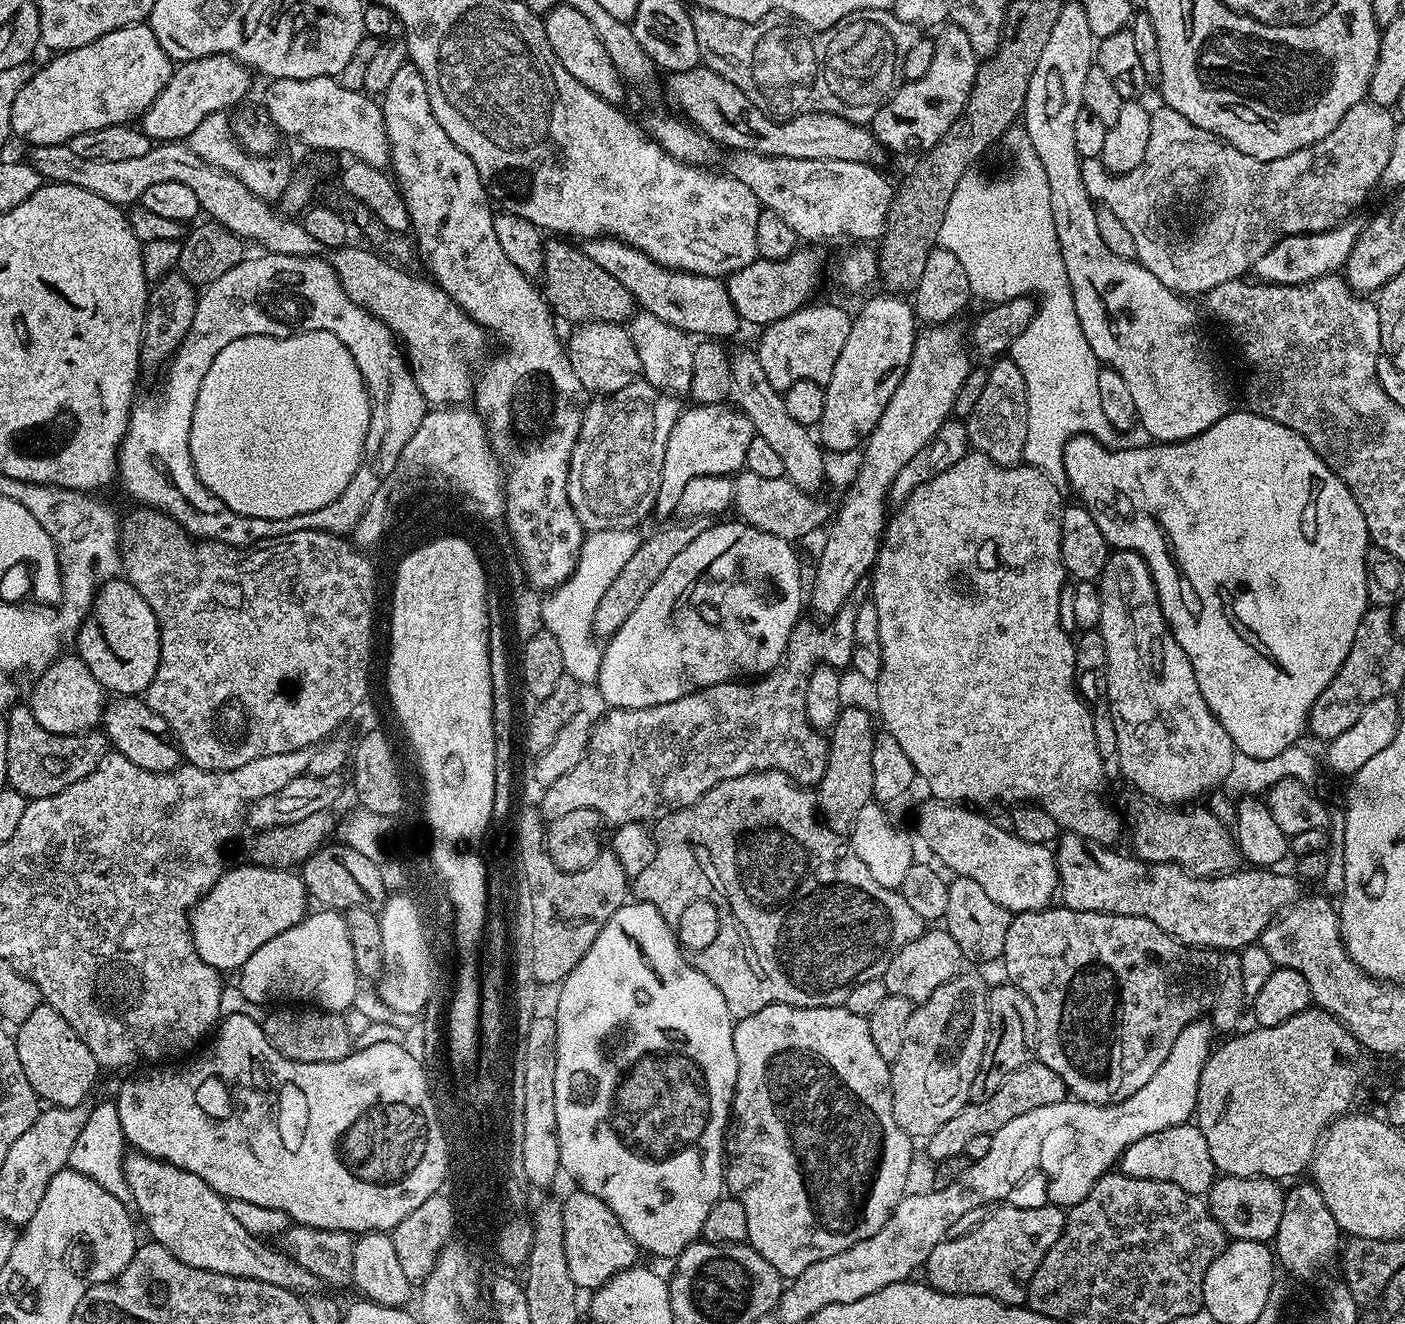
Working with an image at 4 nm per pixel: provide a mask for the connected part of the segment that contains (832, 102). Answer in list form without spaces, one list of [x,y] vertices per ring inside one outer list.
[[[693,7],[690,15],[692,17],[692,25],[694,26],[694,34],[698,38],[700,64],[703,67],[714,70],[714,74],[722,74],[722,78],[726,78],[726,82],[734,82],[734,86],[738,86],[738,90],[742,90],[742,94],[746,94],[746,98],[750,98],[750,102],[754,102],[754,106],[758,106],[758,110],[762,110],[762,114],[779,121],[790,120],[793,116],[801,116],[807,112],[829,112],[835,116],[846,118],[852,124],[861,126],[871,125],[874,114],[878,114],[880,107],[892,97],[893,92],[896,91],[901,83],[900,71],[902,70],[902,62],[906,59],[910,46],[914,46],[914,42],[918,42],[922,38],[921,29],[910,26],[910,22],[902,22],[887,8],[854,12],[844,20],[838,21],[834,27],[821,29],[812,28],[805,21],[786,12],[770,12],[756,23],[728,17],[726,14],[716,13],[712,9],[700,7]]]

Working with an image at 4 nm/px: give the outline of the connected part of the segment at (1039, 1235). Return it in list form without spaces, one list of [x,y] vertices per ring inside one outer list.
[[[1049,1202],[1038,1209],[1000,1206],[992,1211],[996,1210],[965,1236],[940,1240],[930,1250],[926,1280],[931,1287],[955,1296],[989,1296],[1006,1306],[1020,1306],[1027,1301],[1034,1270],[1062,1234],[1065,1209]]]

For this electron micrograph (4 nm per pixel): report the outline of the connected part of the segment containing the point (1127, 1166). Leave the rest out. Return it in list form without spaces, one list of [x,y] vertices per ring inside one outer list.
[[[1192,1122],[1170,1126],[1138,1138],[1138,1142],[1129,1146],[1120,1157],[1118,1168],[1134,1178],[1174,1182],[1174,1186],[1182,1186],[1182,1190],[1195,1196],[1204,1196],[1218,1176],[1210,1158],[1210,1146],[1206,1146],[1206,1138],[1202,1138],[1199,1128]]]

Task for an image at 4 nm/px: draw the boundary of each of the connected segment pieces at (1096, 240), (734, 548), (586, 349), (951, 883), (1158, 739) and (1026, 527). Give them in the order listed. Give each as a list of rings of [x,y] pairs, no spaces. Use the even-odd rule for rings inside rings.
[[[1066,2],[1058,14],[1058,22],[1054,22],[1054,30],[1050,30],[1050,38],[1046,38],[1046,47],[1042,50],[1042,58],[1038,58],[1038,66],[1034,70],[1034,78],[1030,78],[1030,90],[1026,90],[1026,102],[1022,113],[1022,127],[1024,133],[1030,138],[1030,146],[1034,146],[1034,154],[1038,154],[1038,162],[1042,162],[1042,170],[1046,170],[1046,182],[1050,182],[1050,215],[1054,218],[1054,234],[1058,234],[1058,246],[1062,250],[1062,262],[1066,266],[1066,278],[1070,282],[1070,290],[1074,298],[1074,310],[1078,314],[1078,322],[1082,326],[1082,334],[1086,334],[1086,342],[1090,342],[1090,350],[1094,350],[1096,359],[1101,365],[1113,368],[1118,374],[1122,374],[1122,382],[1126,382],[1126,390],[1134,397],[1134,410],[1139,427],[1148,433],[1153,441],[1162,444],[1173,444],[1179,440],[1189,440],[1208,429],[1232,410],[1230,405],[1230,388],[1223,370],[1217,360],[1206,346],[1200,332],[1200,316],[1196,308],[1191,304],[1191,299],[1185,298],[1181,293],[1171,292],[1150,270],[1140,267],[1135,259],[1119,257],[1102,242],[1102,234],[1098,230],[1098,218],[1096,217],[1097,205],[1092,195],[1086,190],[1086,182],[1082,182],[1082,170],[1080,169],[1080,155],[1078,146],[1074,146],[1074,122],[1078,118],[1081,108],[1084,107],[1082,98],[1082,85],[1086,82],[1086,74],[1094,67],[1094,37],[1090,25],[1086,19],[1086,10],[1082,10],[1079,2]]]
[[[735,522],[736,524],[716,524],[713,523],[666,570],[662,573],[662,578],[646,590],[646,598],[638,602],[634,614],[622,622],[622,626],[603,645],[600,653],[600,669],[595,687],[600,688],[600,696],[605,700],[608,708],[649,708],[658,706],[666,702],[674,702],[679,696],[685,696],[696,691],[697,688],[708,688],[711,684],[723,684],[733,678],[752,678],[757,674],[771,672],[779,664],[784,656],[784,651],[788,648],[788,639],[792,633],[792,628],[801,619],[800,613],[800,560],[796,557],[796,552],[791,543],[774,534],[766,534],[757,528],[751,528],[749,524]]]
[[[586,320],[572,330],[572,337],[566,340],[568,361],[589,394],[611,394],[636,383],[641,375],[638,350],[634,350],[634,342],[624,324]]]
[[[956,876],[948,880],[950,903],[946,906],[942,924],[949,934],[958,942],[961,957],[968,960],[996,960],[1004,954],[1006,946],[1006,930],[1010,930],[1013,913],[1008,912],[994,898],[986,895],[986,890],[973,882],[971,878]]]
[[[1116,550],[1111,553],[1104,567],[1104,572],[1098,581],[1100,597],[1102,598],[1102,618],[1100,619],[1099,631],[1102,638],[1106,638],[1106,658],[1108,659],[1108,705],[1114,718],[1114,730],[1118,734],[1118,746],[1116,747],[1116,756],[1120,760],[1120,772],[1141,792],[1148,796],[1149,801],[1165,806],[1188,806],[1199,796],[1207,794],[1211,788],[1219,789],[1223,785],[1224,779],[1230,772],[1232,756],[1234,749],[1230,734],[1222,730],[1218,718],[1206,706],[1206,698],[1202,698],[1202,690],[1198,690],[1198,682],[1194,678],[1194,670],[1178,642],[1174,639],[1168,630],[1168,624],[1164,620],[1164,615],[1160,609],[1160,599],[1156,593],[1156,587],[1152,581],[1152,572],[1146,566],[1146,562],[1136,552],[1125,552]]]
[[[970,450],[962,458],[958,458],[958,462],[954,462],[954,466],[950,466],[950,470],[942,470],[942,474],[938,474],[938,478],[930,478],[930,482],[918,486],[918,490],[914,490],[914,494],[910,494],[908,501],[899,505],[891,513],[880,542],[880,552],[876,555],[876,563],[870,573],[870,581],[872,580],[870,596],[878,606],[878,634],[882,638],[882,670],[880,671],[880,679],[876,681],[878,686],[878,706],[880,707],[878,720],[879,723],[880,720],[884,723],[881,724],[883,731],[894,734],[894,739],[898,742],[898,746],[902,746],[906,758],[910,758],[917,777],[922,781],[922,784],[924,780],[925,786],[936,795],[933,797],[937,801],[953,806],[980,806],[976,804],[991,806],[997,802],[1005,806],[1012,806],[1017,802],[1037,804],[1039,808],[1046,810],[1046,814],[1050,814],[1050,818],[1054,818],[1054,822],[1060,824],[1064,832],[1078,834],[1084,841],[1094,840],[1098,844],[1112,846],[1115,845],[1115,840],[1120,836],[1120,816],[1104,801],[1104,764],[1106,764],[1106,760],[1105,757],[1098,754],[1098,746],[1094,742],[1092,710],[1084,703],[1076,687],[1076,645],[1073,637],[1062,627],[1058,618],[1058,602],[1066,583],[1066,573],[1062,562],[1062,554],[1060,553],[1060,514],[1062,511],[1060,487],[1061,485],[1057,481],[1052,480],[1042,470],[1033,468],[1030,464],[1021,462],[1011,468],[1001,468],[999,464],[994,463],[990,458],[986,458],[986,454]]]

